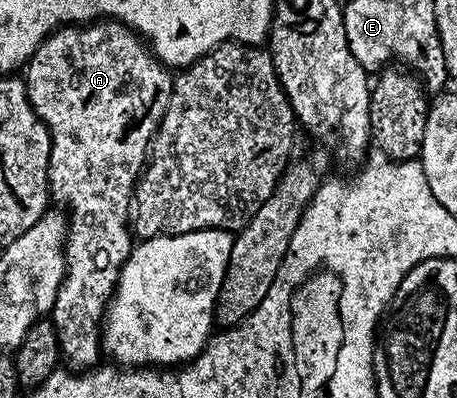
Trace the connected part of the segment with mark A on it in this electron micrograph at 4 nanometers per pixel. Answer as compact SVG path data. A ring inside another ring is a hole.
M100 19L82 25L65 25L48 35L37 47L37 51L31 56L25 66L25 84L27 87L27 98L45 127L51 132L51 150L49 151L49 179L47 187L49 197L55 201L69 214L67 217L67 239L63 243L63 282L57 291L55 305L51 308L49 319L55 325L55 334L59 340L59 351L62 360L72 370L87 371L98 366L99 353L101 354L101 322L107 312L111 296L115 293L115 285L119 282L119 272L131 255L133 248L133 229L129 224L129 218L133 213L133 198L135 196L135 185L139 182L139 175L143 172L143 166L147 163L147 155L151 147L151 138L159 129L161 119L169 107L171 98L171 86L173 84L172 74L168 66L164 65L150 48L145 44L144 38L114 19Z

